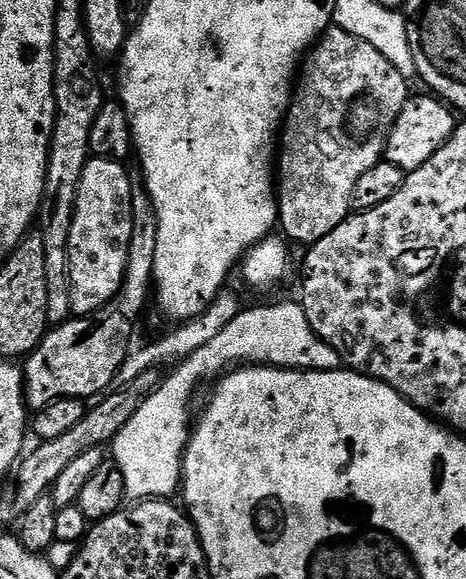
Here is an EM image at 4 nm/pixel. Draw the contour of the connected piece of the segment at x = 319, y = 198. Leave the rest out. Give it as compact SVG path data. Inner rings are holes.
M330 26L316 40L312 50L308 52L309 60L306 63L304 60L300 68L289 109L283 116L283 126L279 131L279 227L285 230L286 240L294 239L297 243L305 243L304 245L318 243L323 237L330 235L344 219L349 218L355 181L359 181L359 177L363 177L363 173L367 173L371 165L382 162L385 154L389 139L379 137L379 141L367 145L363 139L349 137L343 129L339 129L347 103L353 99L355 93L367 91L371 83L379 87L379 93L383 89L383 107L387 107L391 115L398 115L411 97L410 80L406 75L399 73L399 69L395 69L395 65L391 65L391 61L387 61L387 57L383 57L383 53L379 53L375 45L359 41L359 37L347 33L342 27Z

